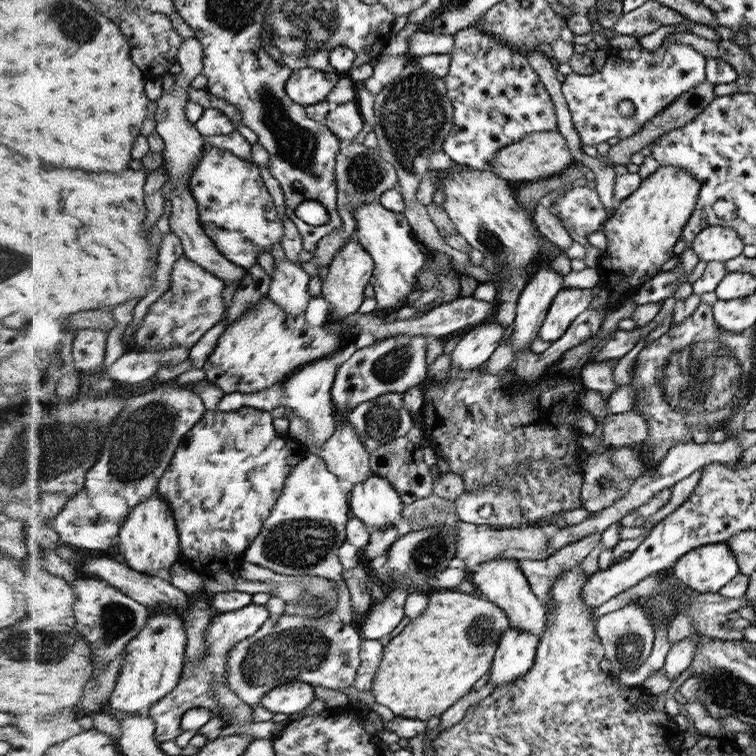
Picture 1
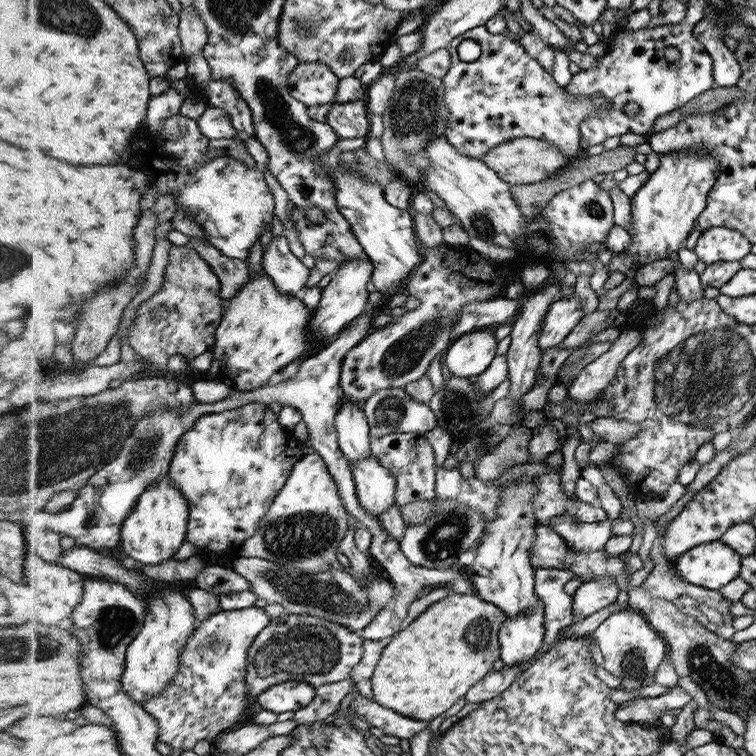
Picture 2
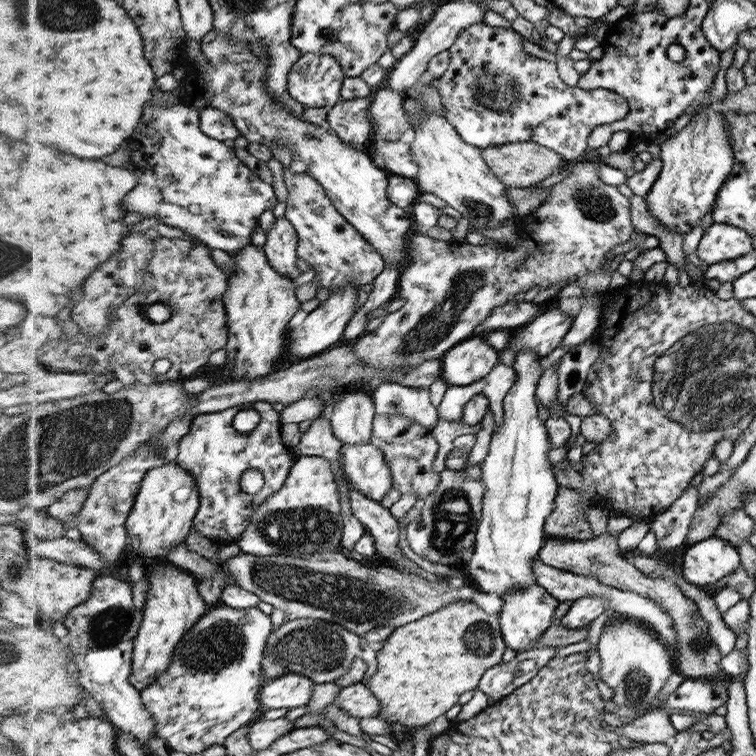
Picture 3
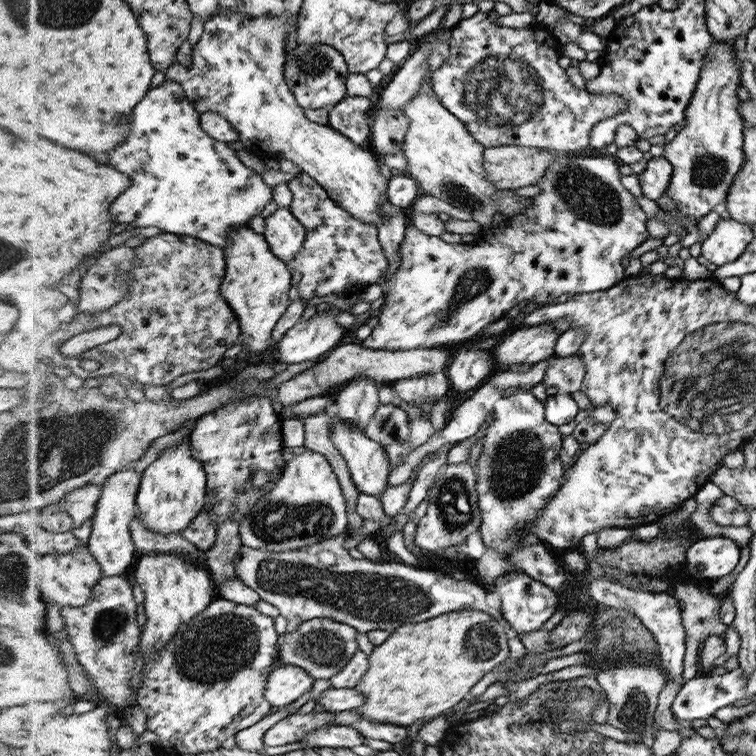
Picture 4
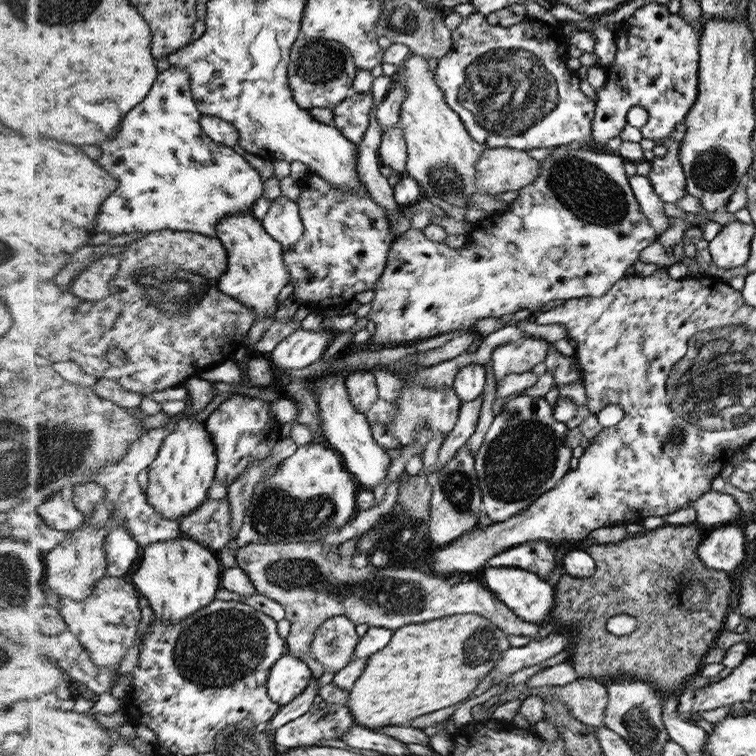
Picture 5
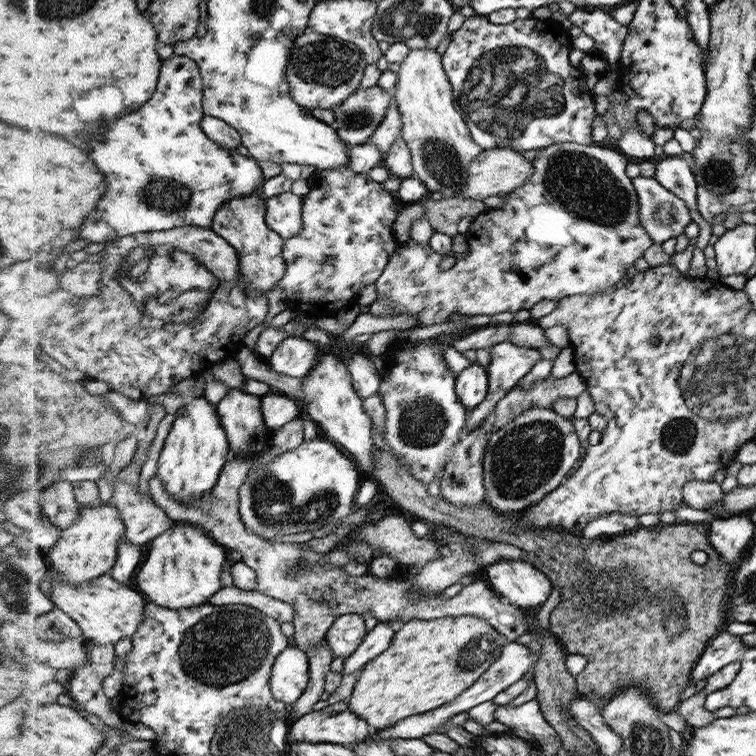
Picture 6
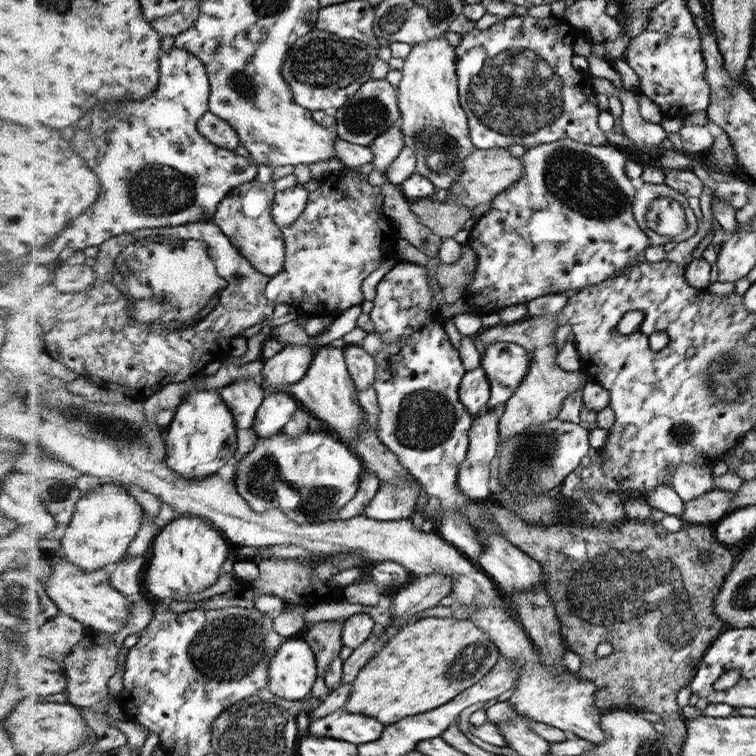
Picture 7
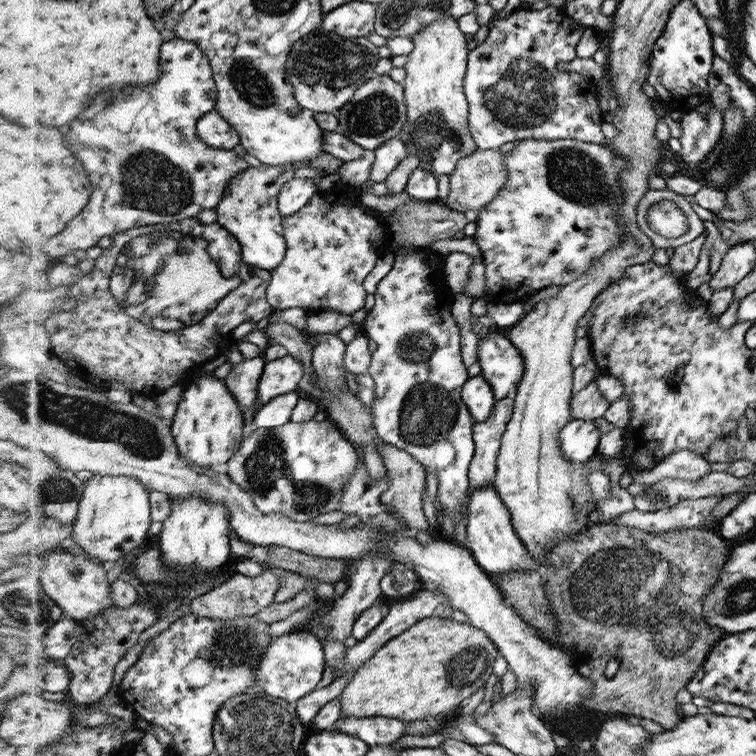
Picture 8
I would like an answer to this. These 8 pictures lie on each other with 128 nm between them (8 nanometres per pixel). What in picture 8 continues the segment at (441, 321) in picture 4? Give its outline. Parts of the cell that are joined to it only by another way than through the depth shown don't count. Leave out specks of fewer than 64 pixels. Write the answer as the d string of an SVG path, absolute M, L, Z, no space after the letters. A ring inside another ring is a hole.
M526 139L516 142L514 149L505 153L505 165L509 170L509 178L506 186L499 195L486 207L479 210L476 233L473 237L480 247L481 256L485 264L485 294L486 300L494 304L516 303L524 300L525 297L534 295L547 286L566 286L575 280L578 280L591 266L597 258L607 254L609 250L616 248L621 244L623 232L625 232L625 222L621 222L619 217L619 206L624 203L622 198L621 182L618 182L618 172L614 168L614 154L600 146L600 144L588 143L580 140L562 139L562 140L534 140Z

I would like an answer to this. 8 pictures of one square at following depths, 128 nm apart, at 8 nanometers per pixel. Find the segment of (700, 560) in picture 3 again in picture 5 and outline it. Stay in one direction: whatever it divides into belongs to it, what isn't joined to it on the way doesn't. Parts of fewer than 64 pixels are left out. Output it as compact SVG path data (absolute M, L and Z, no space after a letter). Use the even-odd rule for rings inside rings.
M717 526L698 546L699 559L708 568L730 572L746 558L746 540L742 526Z

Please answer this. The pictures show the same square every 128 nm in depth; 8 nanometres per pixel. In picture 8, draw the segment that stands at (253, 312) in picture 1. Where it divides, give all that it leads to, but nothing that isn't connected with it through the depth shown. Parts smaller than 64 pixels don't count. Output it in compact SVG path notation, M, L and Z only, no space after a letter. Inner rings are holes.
M294 164L264 165L263 169L250 167L237 176L228 187L227 195L216 212L217 222L240 239L243 255L248 264L273 272L283 262L287 252L278 197L284 186L294 178L296 167Z

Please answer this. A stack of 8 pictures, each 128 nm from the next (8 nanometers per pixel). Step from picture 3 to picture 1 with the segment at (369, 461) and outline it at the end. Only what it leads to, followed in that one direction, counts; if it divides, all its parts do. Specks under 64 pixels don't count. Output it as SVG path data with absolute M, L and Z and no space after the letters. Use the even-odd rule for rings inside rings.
M376 474L364 482L354 484L351 509L364 525L384 529L402 520L402 500L385 478Z

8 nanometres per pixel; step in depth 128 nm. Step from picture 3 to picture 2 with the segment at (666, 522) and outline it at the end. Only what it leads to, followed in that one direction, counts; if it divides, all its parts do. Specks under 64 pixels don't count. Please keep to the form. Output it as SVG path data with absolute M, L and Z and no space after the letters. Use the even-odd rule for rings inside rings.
M669 520L668 523L666 523L666 527L658 532L658 538L656 538L651 548L651 556L655 565L651 573L642 583L643 587L646 589L646 592L673 602L680 612L688 616L693 616L702 626L708 628L708 630L715 632L726 640L732 640L735 629L732 627L731 622L733 617L730 615L729 608L732 606L733 602L724 598L719 590L710 590L690 584L682 578L676 577L676 574L671 574L667 571L668 558L665 556L665 552L663 552L661 545L662 538L664 538L664 532L666 532L666 528L670 526L670 522L674 521Z

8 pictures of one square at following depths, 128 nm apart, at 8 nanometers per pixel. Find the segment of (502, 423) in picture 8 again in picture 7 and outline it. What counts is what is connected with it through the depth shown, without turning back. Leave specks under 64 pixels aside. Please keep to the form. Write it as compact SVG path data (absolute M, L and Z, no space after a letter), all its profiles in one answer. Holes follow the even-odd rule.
M494 408L474 418L470 431L468 458L460 464L457 480L460 492L471 502L492 499L489 489L493 477L493 460L499 454L499 422Z

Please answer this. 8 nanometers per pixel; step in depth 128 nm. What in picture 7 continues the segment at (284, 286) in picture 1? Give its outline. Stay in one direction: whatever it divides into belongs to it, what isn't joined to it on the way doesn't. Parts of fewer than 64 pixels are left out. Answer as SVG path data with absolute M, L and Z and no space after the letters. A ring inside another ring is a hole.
M300 180L293 188L276 192L273 210L276 224L282 228L296 222L306 210L309 198L310 193L305 190L304 182Z

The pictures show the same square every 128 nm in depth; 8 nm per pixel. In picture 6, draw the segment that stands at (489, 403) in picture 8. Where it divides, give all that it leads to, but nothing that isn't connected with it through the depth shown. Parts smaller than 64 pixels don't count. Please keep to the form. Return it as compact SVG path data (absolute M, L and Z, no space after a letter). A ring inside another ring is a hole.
M478 362L462 370L455 380L455 393L467 409L474 409L488 396L489 382L486 367Z

